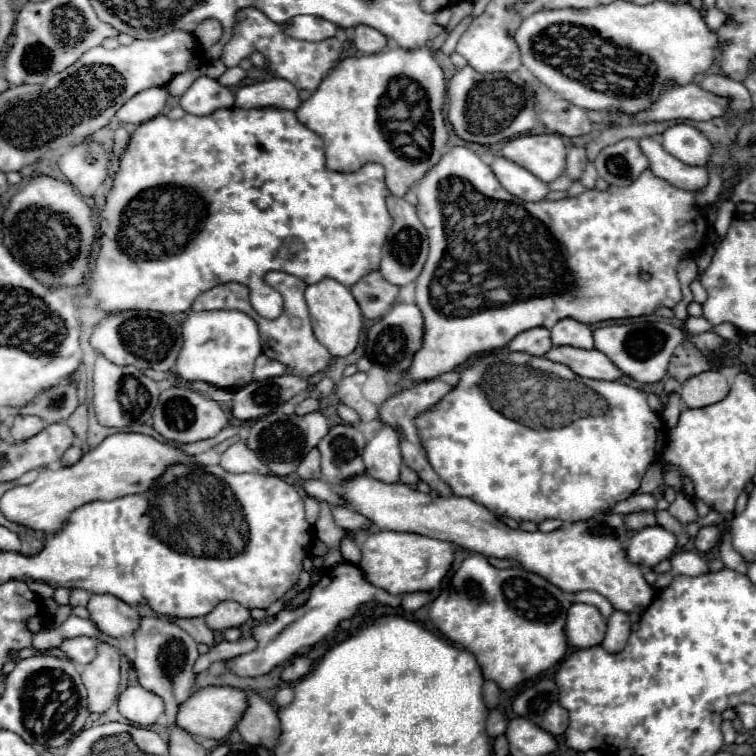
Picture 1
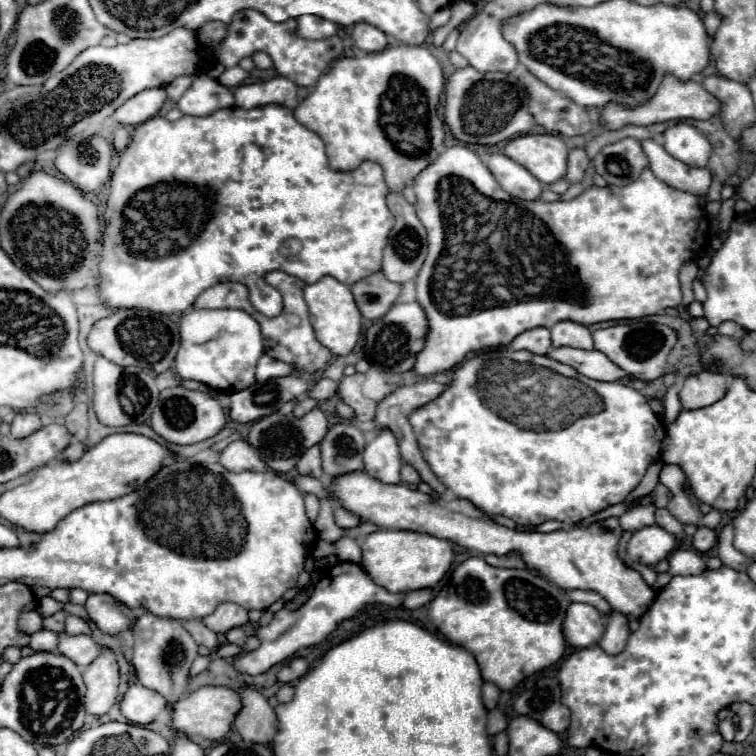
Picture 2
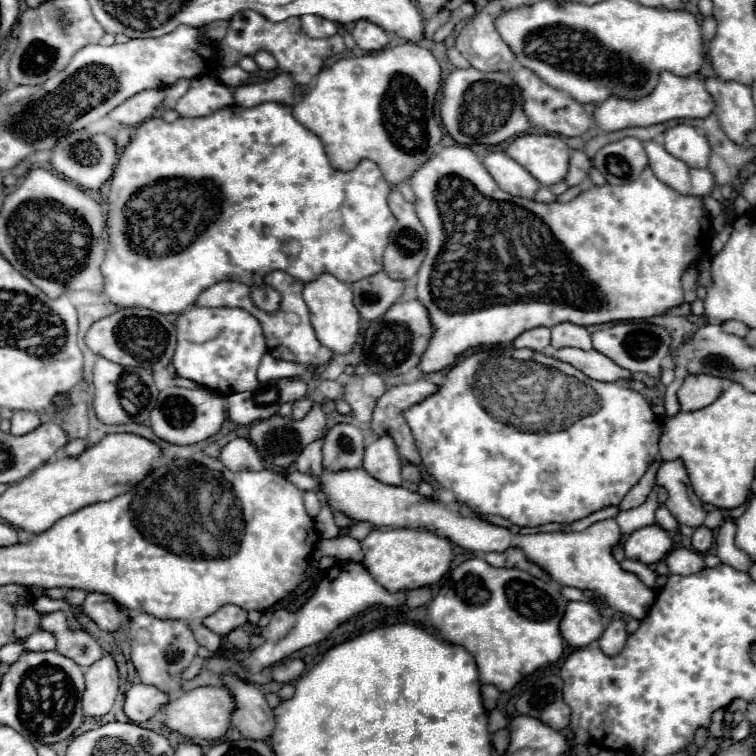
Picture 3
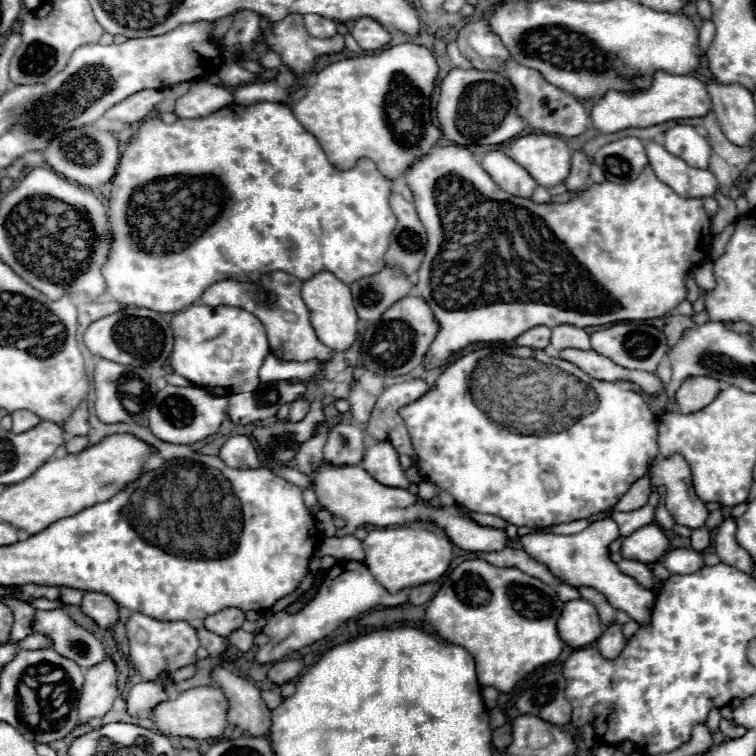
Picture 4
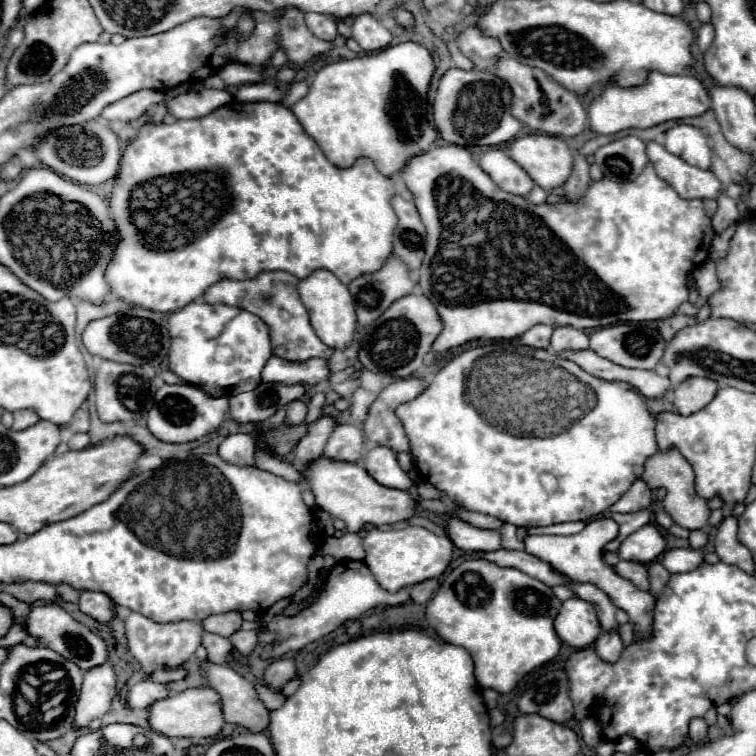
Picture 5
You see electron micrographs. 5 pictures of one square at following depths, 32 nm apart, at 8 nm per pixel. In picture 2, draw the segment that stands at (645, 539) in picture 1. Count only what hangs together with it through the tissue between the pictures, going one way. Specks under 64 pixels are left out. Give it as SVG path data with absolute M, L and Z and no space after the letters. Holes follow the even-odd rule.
M646 526L632 534L626 554L632 562L656 566L660 560L666 560L676 548L676 538L660 526Z

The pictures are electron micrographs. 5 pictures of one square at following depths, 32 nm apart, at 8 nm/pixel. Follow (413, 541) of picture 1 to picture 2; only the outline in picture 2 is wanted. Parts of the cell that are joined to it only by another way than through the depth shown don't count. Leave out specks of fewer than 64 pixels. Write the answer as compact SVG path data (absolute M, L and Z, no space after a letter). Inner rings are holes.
M376 530L362 542L360 566L374 580L374 584L392 594L404 594L422 588L434 588L452 566L452 558L454 550L448 540L404 530Z

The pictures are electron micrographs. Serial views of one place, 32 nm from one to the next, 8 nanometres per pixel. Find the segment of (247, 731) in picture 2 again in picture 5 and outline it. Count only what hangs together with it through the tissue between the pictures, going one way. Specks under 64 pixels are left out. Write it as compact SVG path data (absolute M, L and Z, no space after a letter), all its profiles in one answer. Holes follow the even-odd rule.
M212 662L204 664L202 672L208 678L208 686L222 696L226 722L238 724L248 732L264 732L270 726L270 710L258 698L258 692L248 678L228 666Z

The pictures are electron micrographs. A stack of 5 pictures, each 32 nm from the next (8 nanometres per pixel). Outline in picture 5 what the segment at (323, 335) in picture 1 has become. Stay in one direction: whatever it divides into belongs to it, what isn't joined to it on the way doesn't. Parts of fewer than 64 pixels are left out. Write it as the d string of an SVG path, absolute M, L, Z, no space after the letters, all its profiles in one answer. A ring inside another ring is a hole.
M316 270L312 272L312 276L300 280L298 290L300 290L300 298L304 306L310 312L310 324L316 336L334 350L344 350L346 346L350 346L354 340L354 332L356 332L356 312L354 312L352 294L348 286L342 284L332 272Z

